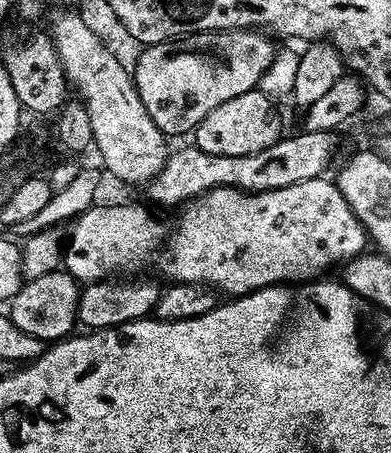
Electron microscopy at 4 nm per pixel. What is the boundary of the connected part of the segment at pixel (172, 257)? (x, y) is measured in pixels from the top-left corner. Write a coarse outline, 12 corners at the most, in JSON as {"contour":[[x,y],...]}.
{"contour":[[324,177],[220,185],[172,229],[149,206],[71,222],[77,282],[229,298],[323,278],[369,244]]}

